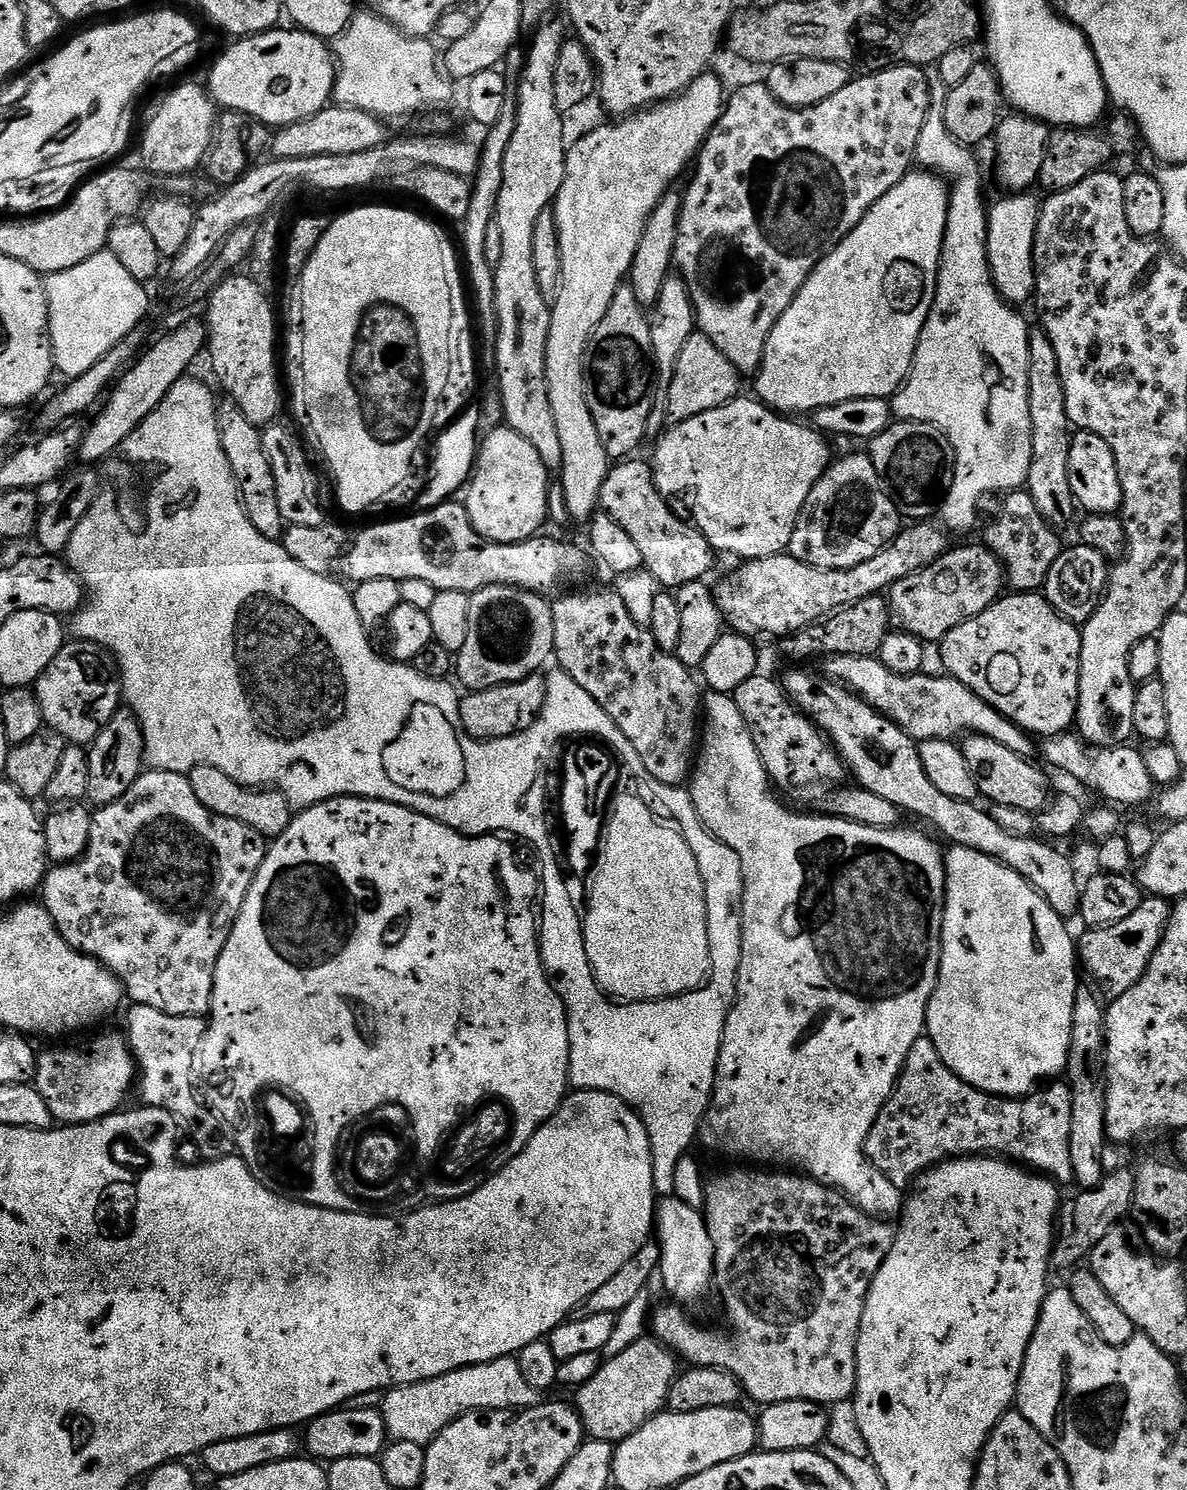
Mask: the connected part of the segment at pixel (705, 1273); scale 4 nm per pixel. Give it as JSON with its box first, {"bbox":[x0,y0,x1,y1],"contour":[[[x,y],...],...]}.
{"bbox":[654,1196,716,1305],"contour":[[[677,1196],[661,1199],[654,1217],[654,1240],[660,1246],[658,1277],[677,1305],[700,1304],[714,1292],[716,1259],[708,1224],[697,1209],[686,1206]]]}

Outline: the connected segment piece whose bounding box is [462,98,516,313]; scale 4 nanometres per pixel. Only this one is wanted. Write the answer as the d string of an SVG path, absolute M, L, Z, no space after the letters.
M509 98L506 106L502 110L502 114L492 123L491 128L487 129L488 136L482 143L480 148L480 165L476 171L476 175L471 177L472 197L470 198L470 210L466 212L466 218L462 222L464 228L464 256L468 259L468 276L472 279L472 290L470 292L476 295L476 304L482 311L491 313L496 306L496 298L494 296L494 268L493 265L486 262L486 230L490 230L490 226L496 219L496 203L498 202L498 194L502 194L502 166L506 162L506 150L510 147L510 138L514 138L514 126L516 125L516 102L515 99Z

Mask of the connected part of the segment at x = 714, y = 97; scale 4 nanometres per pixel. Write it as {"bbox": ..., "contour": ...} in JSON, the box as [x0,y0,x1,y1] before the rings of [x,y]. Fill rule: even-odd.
{"bbox":[546,75,724,522],"contour":[[[712,75],[698,77],[679,96],[586,133],[573,148],[571,145],[567,149],[566,178],[562,182],[562,190],[558,190],[554,205],[562,254],[562,282],[558,290],[558,302],[551,305],[550,338],[546,342],[546,382],[550,394],[550,411],[554,414],[554,422],[562,441],[562,466],[558,479],[564,483],[564,508],[576,520],[588,522],[597,515],[602,482],[606,482],[610,467],[606,446],[602,446],[602,438],[598,438],[598,426],[594,426],[594,414],[590,414],[584,393],[588,344],[594,330],[598,330],[598,322],[606,318],[606,310],[614,294],[625,283],[634,262],[634,254],[638,251],[638,242],[642,242],[642,230],[646,230],[646,222],[654,206],[658,206],[660,199],[675,185],[672,183],[684,171],[689,171],[690,165],[699,156],[704,141],[724,113],[724,84]]]}

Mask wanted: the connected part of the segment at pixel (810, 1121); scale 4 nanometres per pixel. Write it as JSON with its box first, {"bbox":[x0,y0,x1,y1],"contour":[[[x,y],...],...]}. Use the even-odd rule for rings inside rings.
{"bbox":[690,691,945,1218],"contour":[[[709,691],[702,700],[702,720],[702,743],[699,745],[698,755],[694,761],[694,771],[690,776],[690,785],[692,784],[692,788],[690,787],[692,808],[704,824],[705,830],[715,840],[720,840],[726,846],[730,846],[730,850],[734,850],[734,854],[738,854],[738,858],[742,862],[742,878],[744,879],[744,906],[742,909],[744,913],[744,929],[742,930],[742,958],[740,959],[740,969],[736,975],[736,983],[734,985],[736,1005],[731,1005],[728,1013],[728,1021],[724,1023],[724,1041],[720,1044],[720,1057],[718,1058],[718,1066],[716,1067],[716,1081],[712,1087],[712,1103],[708,1105],[708,1113],[704,1116],[703,1124],[700,1125],[699,1143],[701,1145],[704,1143],[710,1151],[717,1152],[720,1156],[729,1156],[732,1160],[744,1159],[740,1161],[751,1162],[756,1166],[780,1166],[776,1164],[789,1164],[792,1167],[789,1169],[799,1170],[801,1173],[807,1174],[811,1179],[815,1180],[816,1183],[823,1184],[824,1187],[839,1192],[841,1196],[851,1200],[857,1208],[860,1208],[868,1216],[873,1218],[892,1218],[888,1216],[894,1215],[893,1217],[895,1217],[902,1208],[901,1189],[891,1184],[873,1164],[866,1162],[864,1147],[868,1141],[870,1130],[878,1118],[878,1114],[884,1109],[884,1104],[896,1088],[896,1080],[900,1076],[900,1071],[904,1069],[906,1054],[910,1054],[910,1046],[914,1046],[914,1042],[918,1042],[918,1038],[925,1035],[926,1032],[928,999],[932,997],[932,991],[936,988],[936,981],[940,978],[940,939],[942,938],[942,922],[944,921],[945,853],[942,851],[942,848],[940,852],[939,846],[934,841],[927,840],[922,833],[907,832],[907,827],[904,826],[887,829],[883,834],[870,834],[870,830],[865,824],[853,824],[851,820],[842,820],[831,814],[825,814],[825,816],[791,816],[776,801],[775,794],[777,795],[777,793],[770,787],[768,772],[764,768],[764,763],[760,761],[760,755],[754,746],[754,738],[742,718],[742,714],[738,710],[735,699],[726,692]]]}

